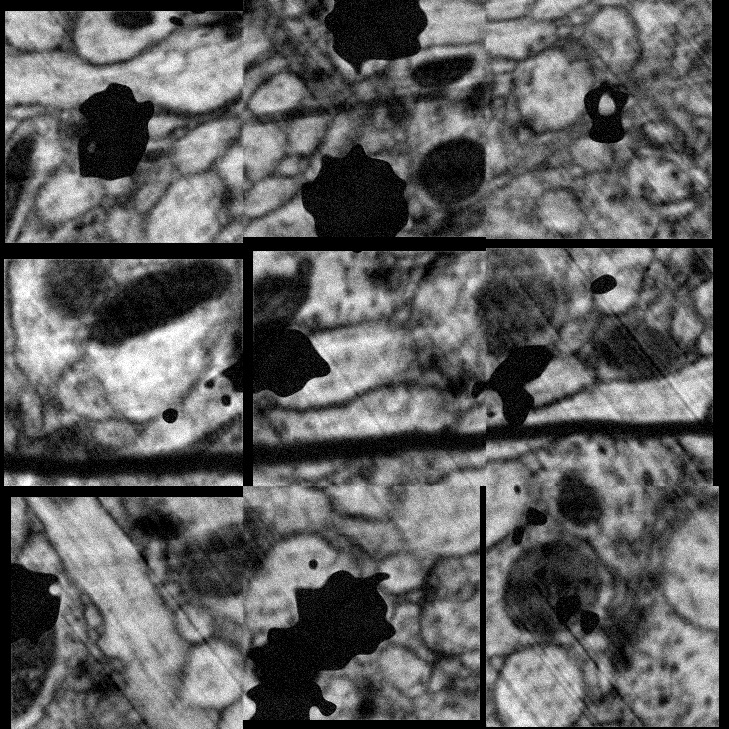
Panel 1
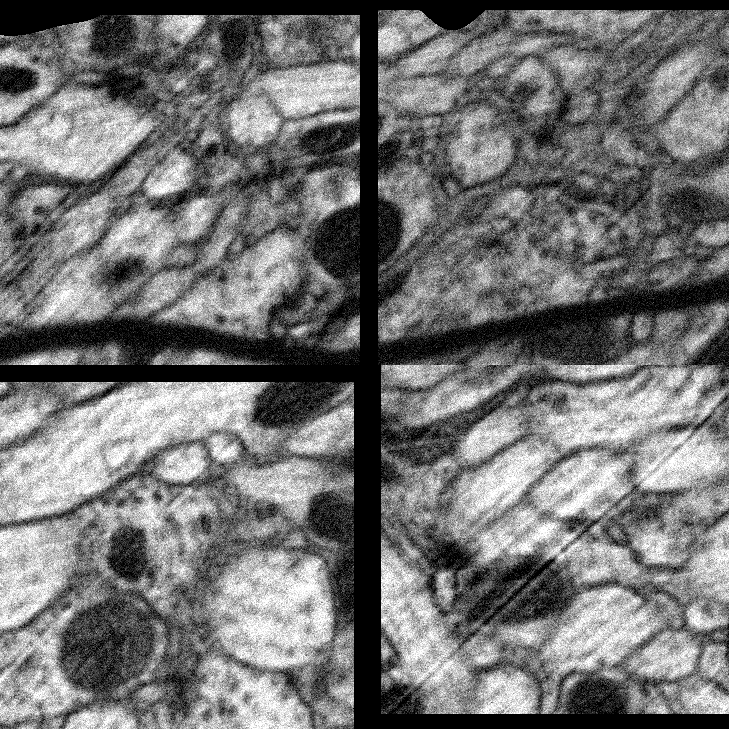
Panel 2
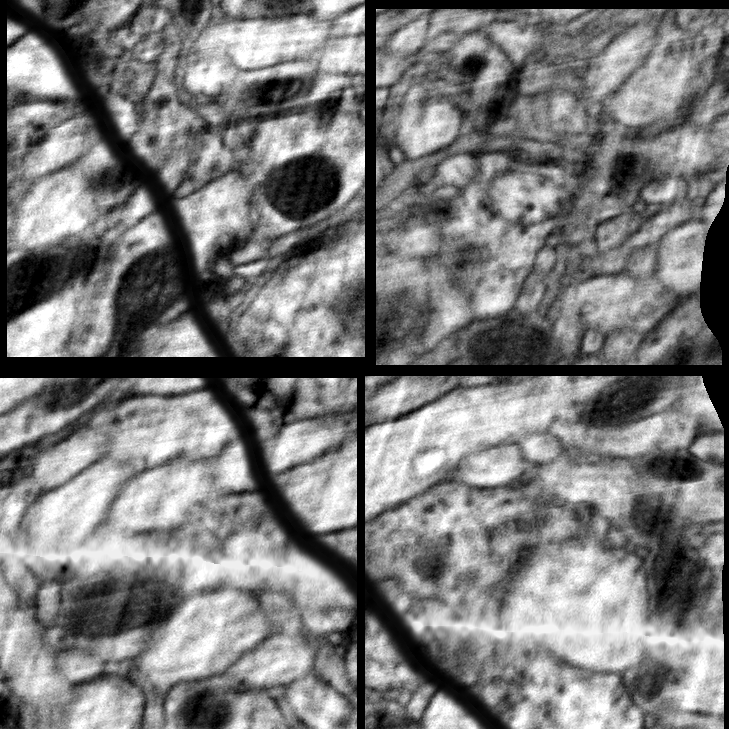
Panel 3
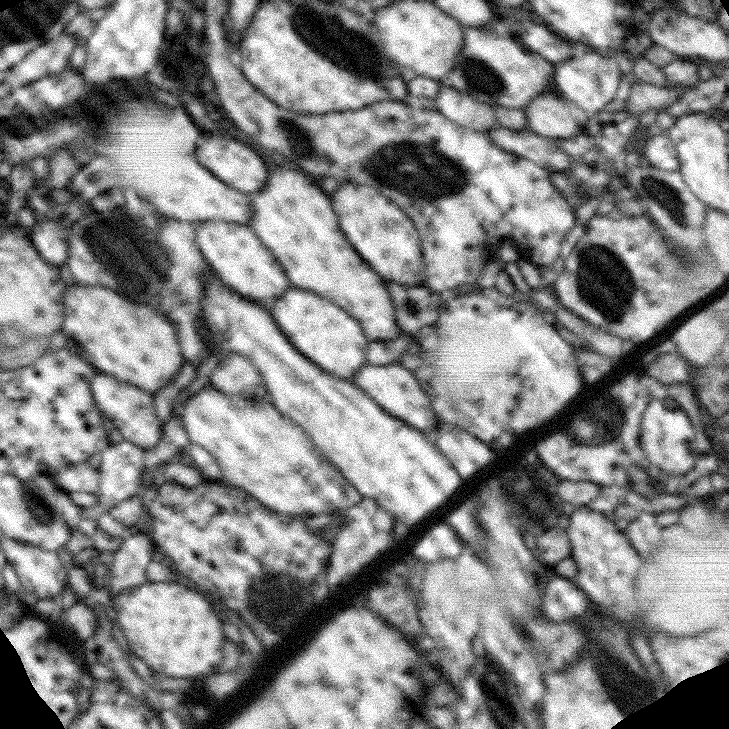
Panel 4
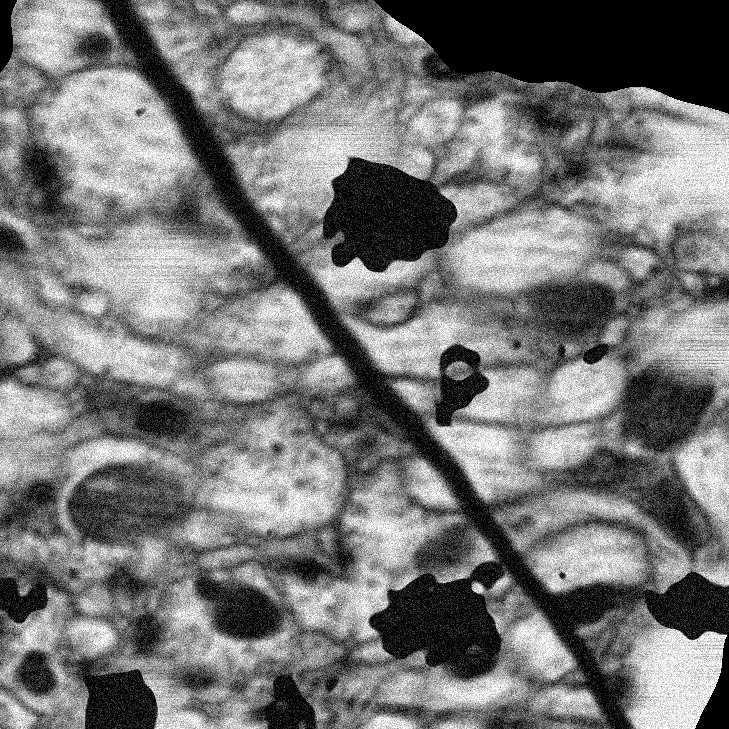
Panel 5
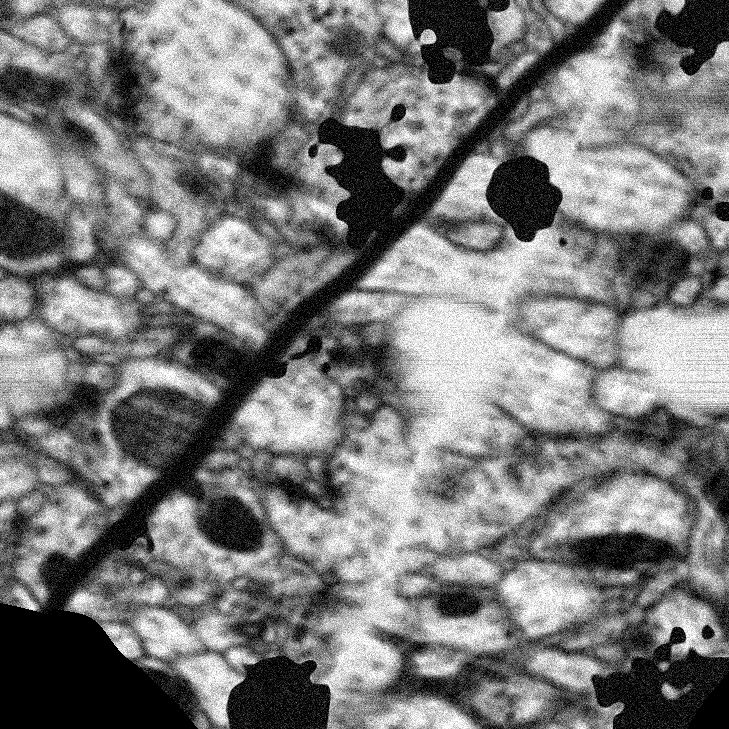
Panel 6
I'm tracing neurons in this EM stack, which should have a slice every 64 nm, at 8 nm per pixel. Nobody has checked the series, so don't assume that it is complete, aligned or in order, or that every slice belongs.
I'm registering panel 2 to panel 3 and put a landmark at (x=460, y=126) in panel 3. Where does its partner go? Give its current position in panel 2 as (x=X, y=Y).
(x=512, y=155)

